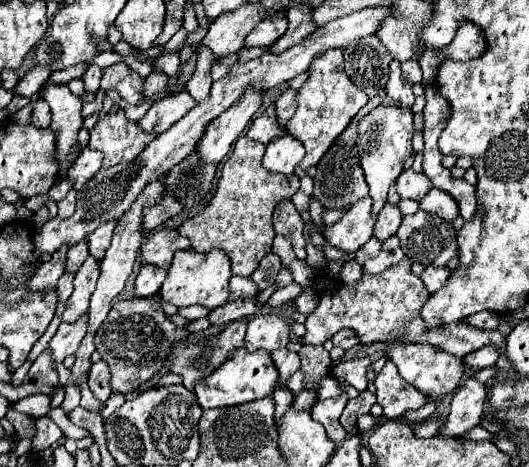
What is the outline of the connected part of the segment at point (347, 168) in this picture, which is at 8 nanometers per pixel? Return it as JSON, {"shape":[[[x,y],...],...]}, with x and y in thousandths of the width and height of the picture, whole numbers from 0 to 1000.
{"shape":[[[730,193],[716,195],[716,201],[698,214],[698,218],[679,236],[679,244],[667,253],[667,261],[652,274],[652,283],[645,287],[645,296],[637,296],[637,304],[629,304],[629,313],[618,321],[614,338],[607,338],[607,347],[599,351],[599,373],[595,373],[595,407],[592,420],[611,437],[611,445],[648,445],[652,437],[671,437],[679,424],[698,415],[698,398],[690,390],[690,373],[682,364],[682,347],[679,347],[679,321],[675,321],[675,261],[682,261],[682,253],[720,225],[730,206]]]}

